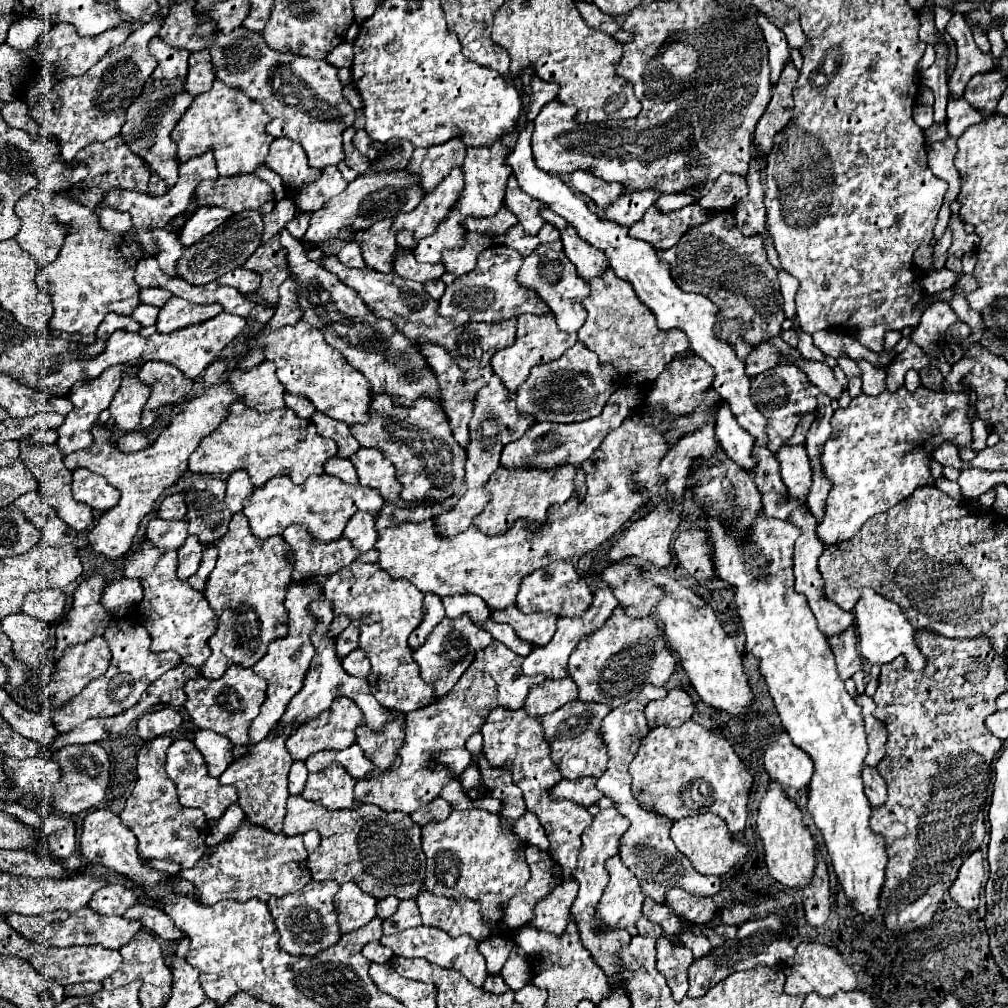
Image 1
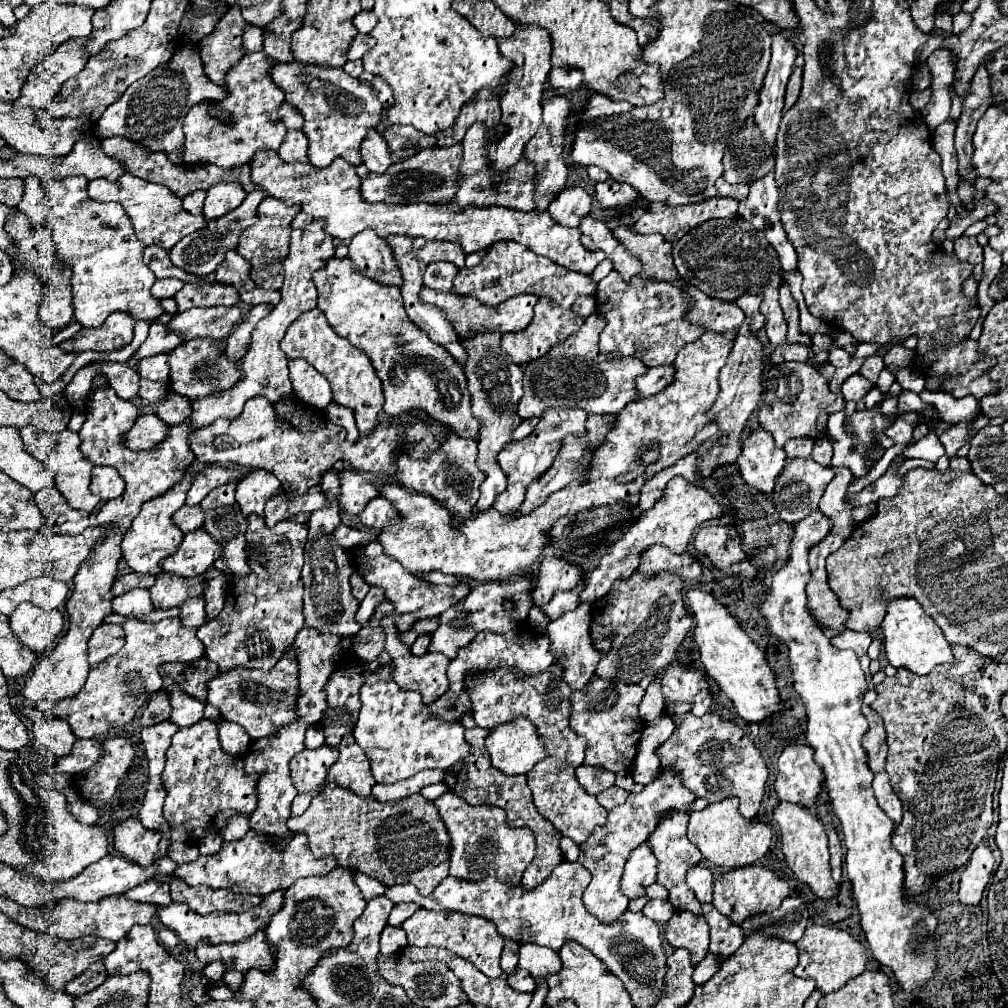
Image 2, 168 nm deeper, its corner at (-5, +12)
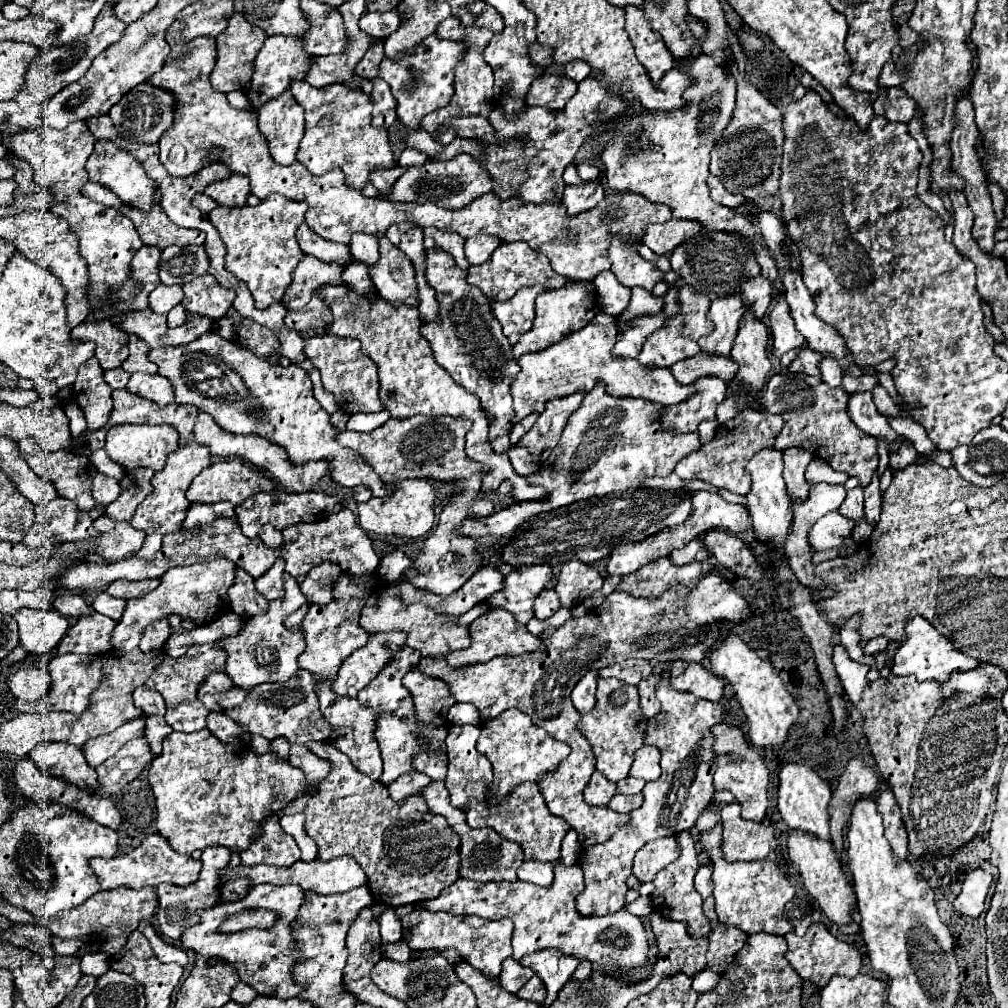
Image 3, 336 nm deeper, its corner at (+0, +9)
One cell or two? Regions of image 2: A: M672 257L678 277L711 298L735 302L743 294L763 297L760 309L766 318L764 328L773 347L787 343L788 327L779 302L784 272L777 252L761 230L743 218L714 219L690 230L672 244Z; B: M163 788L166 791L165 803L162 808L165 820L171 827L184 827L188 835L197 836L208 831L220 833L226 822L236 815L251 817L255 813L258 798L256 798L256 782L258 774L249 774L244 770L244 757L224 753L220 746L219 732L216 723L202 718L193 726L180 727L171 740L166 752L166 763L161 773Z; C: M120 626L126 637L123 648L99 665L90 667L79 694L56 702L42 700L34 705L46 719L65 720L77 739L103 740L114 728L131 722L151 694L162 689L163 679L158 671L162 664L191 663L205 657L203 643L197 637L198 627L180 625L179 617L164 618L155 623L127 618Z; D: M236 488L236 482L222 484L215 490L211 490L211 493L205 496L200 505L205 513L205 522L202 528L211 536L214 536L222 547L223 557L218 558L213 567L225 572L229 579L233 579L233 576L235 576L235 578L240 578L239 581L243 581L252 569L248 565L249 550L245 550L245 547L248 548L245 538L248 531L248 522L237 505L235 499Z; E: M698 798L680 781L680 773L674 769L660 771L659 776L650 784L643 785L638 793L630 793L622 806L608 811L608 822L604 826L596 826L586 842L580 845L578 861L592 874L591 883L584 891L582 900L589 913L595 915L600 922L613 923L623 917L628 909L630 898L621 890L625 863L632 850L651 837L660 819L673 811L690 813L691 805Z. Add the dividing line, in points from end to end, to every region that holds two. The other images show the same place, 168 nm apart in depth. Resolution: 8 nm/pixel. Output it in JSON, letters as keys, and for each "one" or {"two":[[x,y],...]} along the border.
{"A":"one","B":"one","C":"one","D":"one","E":"one"}

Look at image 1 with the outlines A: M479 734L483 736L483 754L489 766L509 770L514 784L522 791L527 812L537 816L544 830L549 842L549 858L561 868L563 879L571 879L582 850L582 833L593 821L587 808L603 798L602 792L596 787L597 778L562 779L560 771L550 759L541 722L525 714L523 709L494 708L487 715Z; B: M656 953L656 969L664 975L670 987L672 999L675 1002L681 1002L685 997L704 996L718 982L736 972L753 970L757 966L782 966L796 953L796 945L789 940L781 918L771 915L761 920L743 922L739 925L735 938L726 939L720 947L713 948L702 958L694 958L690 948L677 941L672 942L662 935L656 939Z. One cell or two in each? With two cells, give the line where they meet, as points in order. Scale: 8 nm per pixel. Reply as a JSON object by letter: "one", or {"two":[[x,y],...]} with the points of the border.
{"A":{"two":[[562,779],[547,794],[553,799],[564,798],[571,800],[586,809]]},"B":{"two":[[695,958],[686,972],[688,982],[687,996]]}}

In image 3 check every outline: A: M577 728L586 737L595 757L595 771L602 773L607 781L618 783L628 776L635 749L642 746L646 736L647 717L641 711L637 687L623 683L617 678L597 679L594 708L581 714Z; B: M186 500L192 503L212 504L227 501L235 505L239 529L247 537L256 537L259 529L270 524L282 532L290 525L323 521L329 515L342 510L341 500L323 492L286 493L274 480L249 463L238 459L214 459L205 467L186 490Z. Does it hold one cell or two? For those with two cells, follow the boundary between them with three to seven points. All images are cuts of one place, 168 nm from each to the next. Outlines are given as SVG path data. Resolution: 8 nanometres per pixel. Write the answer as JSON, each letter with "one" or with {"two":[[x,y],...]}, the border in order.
{"A":"one","B":{"two":[[277,487],[271,490],[256,492],[235,506]]}}

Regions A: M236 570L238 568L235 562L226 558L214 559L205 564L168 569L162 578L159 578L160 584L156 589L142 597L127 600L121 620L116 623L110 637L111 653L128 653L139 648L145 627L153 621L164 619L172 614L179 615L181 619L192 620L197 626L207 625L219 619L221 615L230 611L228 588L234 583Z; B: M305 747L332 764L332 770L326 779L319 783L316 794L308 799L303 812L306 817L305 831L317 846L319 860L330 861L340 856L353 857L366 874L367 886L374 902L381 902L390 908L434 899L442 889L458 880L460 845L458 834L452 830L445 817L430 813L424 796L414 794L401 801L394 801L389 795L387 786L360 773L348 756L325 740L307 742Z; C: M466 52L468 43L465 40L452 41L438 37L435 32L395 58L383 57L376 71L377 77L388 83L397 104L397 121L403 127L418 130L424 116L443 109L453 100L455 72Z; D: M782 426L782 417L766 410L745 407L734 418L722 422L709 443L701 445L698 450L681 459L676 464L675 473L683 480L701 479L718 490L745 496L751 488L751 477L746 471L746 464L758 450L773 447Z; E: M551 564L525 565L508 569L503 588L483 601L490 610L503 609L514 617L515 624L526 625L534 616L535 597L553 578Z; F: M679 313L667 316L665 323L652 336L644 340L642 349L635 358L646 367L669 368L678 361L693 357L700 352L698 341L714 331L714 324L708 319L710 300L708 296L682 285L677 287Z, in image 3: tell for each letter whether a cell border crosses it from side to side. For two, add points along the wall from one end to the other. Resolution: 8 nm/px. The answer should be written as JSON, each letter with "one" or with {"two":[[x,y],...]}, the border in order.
{"A":"one","B":"one","C":"one","D":"one","E":"one","F":"one"}

